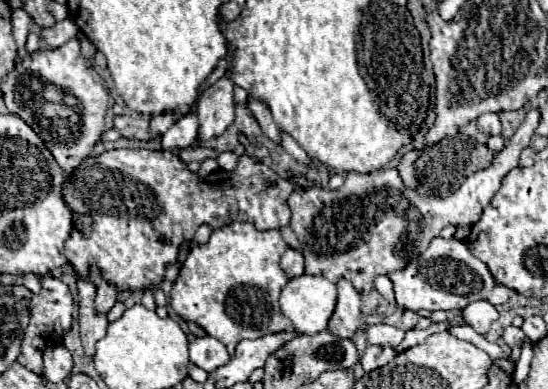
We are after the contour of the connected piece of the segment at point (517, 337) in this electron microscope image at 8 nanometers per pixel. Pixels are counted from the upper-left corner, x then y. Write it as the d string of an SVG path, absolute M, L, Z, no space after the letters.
M508 326L508 328L504 330L502 338L504 338L504 342L506 342L510 348L522 346L522 344L530 344L530 338L528 338L520 328L516 328L516 326Z

